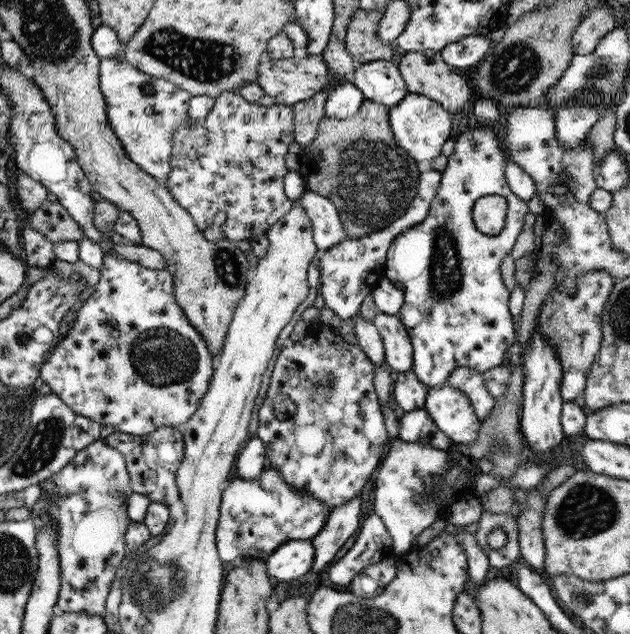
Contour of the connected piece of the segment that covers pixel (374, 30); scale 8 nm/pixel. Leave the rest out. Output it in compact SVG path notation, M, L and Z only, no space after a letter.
M358 9L351 18L346 32L346 50L357 64L374 60L395 60L400 50L394 43L382 43L378 35L378 22L383 11Z

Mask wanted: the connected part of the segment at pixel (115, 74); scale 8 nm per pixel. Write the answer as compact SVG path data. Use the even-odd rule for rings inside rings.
M114 57L101 59L100 85L108 102L110 125L121 139L129 158L142 170L158 178L158 182L166 184L168 174L172 172L173 134L180 123L189 118L191 94L167 80L144 74L125 59ZM150 84L156 90L154 95L142 91L142 86Z

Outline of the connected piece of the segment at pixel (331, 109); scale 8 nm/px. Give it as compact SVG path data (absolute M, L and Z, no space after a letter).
M345 80L334 86L327 95L324 114L326 117L338 120L353 117L360 110L365 99L362 91L354 86L354 83Z

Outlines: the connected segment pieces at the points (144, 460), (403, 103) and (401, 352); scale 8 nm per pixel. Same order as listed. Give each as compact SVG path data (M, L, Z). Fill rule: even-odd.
M160 427L147 435L126 435L115 430L102 441L125 455L134 493L144 494L151 502L168 506L180 500L176 472L184 458L184 441L182 431L178 427Z
M408 92L389 112L390 128L398 146L416 164L428 164L442 154L442 145L452 134L452 117L453 114L438 102L414 92Z
M379 313L373 324L382 337L385 361L395 374L412 370L413 346L398 315Z

